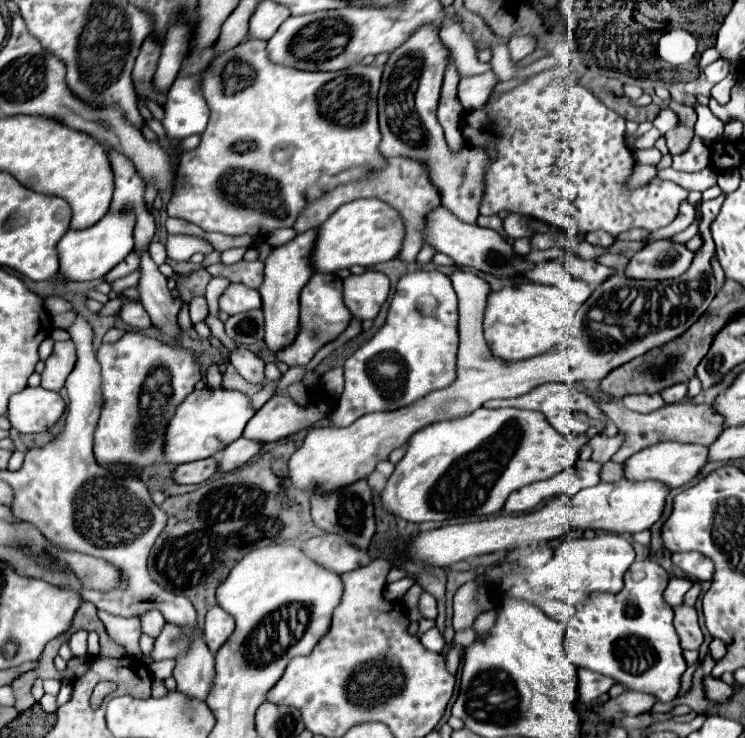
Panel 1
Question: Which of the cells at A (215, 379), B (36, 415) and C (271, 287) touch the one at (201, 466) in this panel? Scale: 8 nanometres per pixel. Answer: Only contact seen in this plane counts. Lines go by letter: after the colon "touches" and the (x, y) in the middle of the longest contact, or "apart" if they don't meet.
A: apart
B: apart
C: apart

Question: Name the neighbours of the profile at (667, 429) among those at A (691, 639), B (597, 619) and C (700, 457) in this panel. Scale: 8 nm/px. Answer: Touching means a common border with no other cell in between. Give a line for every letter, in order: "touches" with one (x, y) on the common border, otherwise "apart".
A: apart
B: apart
C: touches (667, 441)

